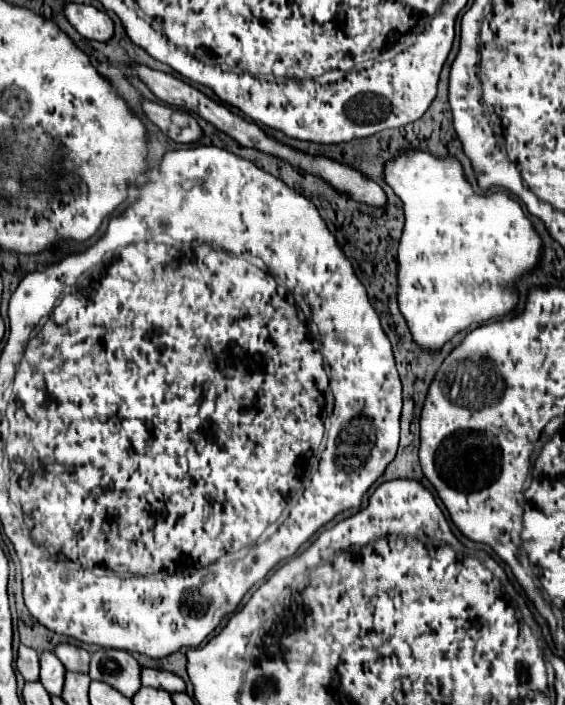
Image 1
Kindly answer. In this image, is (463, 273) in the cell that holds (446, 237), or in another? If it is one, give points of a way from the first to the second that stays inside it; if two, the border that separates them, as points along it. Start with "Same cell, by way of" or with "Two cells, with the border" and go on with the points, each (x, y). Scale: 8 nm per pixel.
Same cell, by way of (451, 255)

